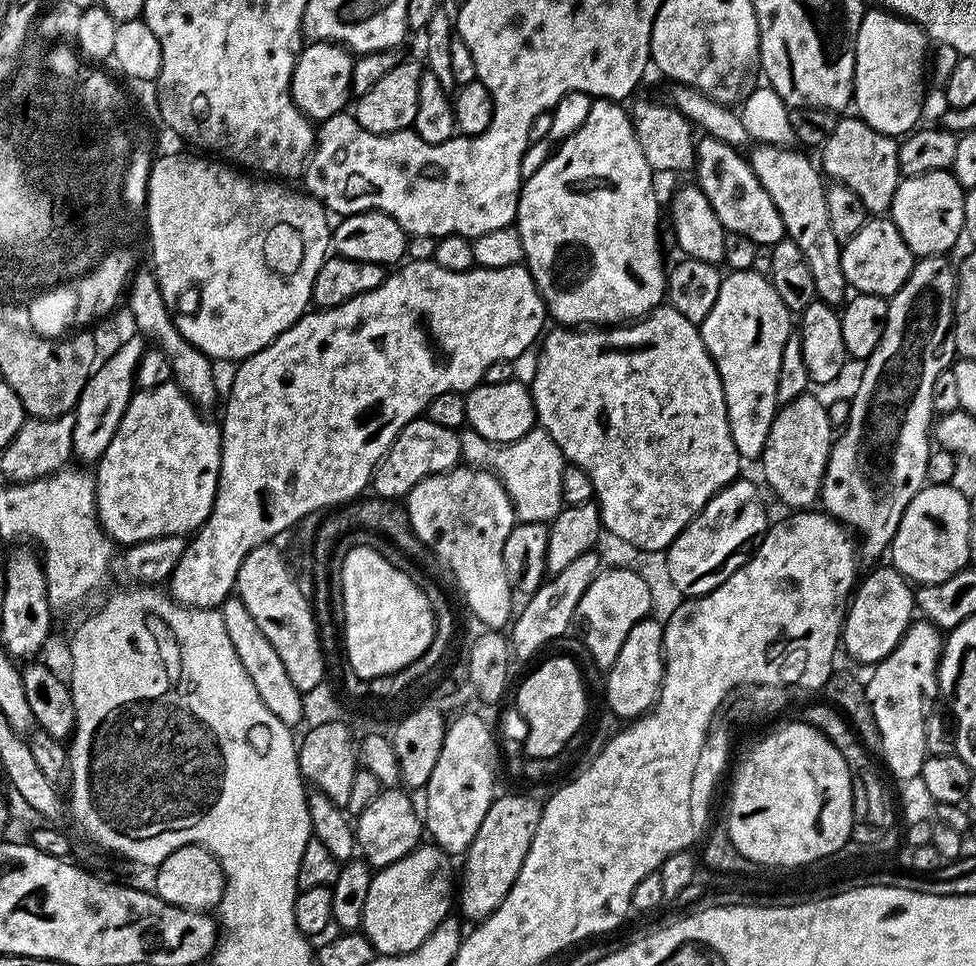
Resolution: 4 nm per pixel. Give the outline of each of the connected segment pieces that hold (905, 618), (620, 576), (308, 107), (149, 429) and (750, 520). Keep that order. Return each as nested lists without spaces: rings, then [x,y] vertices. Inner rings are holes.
[[[891,566],[876,568],[855,585],[842,620],[842,648],[860,664],[875,666],[898,646],[902,634],[914,619],[914,588]]]
[[[608,568],[600,570],[574,610],[571,631],[590,650],[597,668],[607,670],[614,666],[622,642],[638,622],[649,619],[652,608],[652,588],[632,568]]]
[[[317,40],[301,47],[292,75],[292,100],[309,120],[323,122],[349,107],[353,59],[353,53],[345,45],[333,44],[327,40]]]
[[[174,382],[145,388],[133,395],[110,446],[106,446],[94,471],[96,515],[109,540],[127,546],[163,536],[187,537],[204,525],[220,477],[220,426],[200,416],[203,416],[201,409]]]
[[[749,479],[733,480],[721,492],[712,496],[704,509],[674,538],[674,542],[666,550],[668,580],[681,592],[681,597],[705,596],[710,590],[722,586],[722,582],[726,582],[726,578],[730,578],[734,570],[738,570],[754,555],[756,547],[760,545],[770,527],[768,512],[764,509],[764,500],[758,489],[760,488]]]

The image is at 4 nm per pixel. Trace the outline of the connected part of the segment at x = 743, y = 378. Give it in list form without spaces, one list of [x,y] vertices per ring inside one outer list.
[[[729,271],[721,279],[718,299],[715,300],[710,314],[698,325],[700,337],[716,363],[716,369],[722,382],[722,390],[726,398],[728,425],[734,438],[734,446],[740,459],[760,460],[764,454],[766,438],[770,434],[770,426],[778,411],[776,387],[778,386],[778,366],[782,366],[782,350],[788,337],[793,335],[794,320],[789,315],[787,306],[778,298],[778,290],[774,290],[767,276],[760,276],[754,271]]]

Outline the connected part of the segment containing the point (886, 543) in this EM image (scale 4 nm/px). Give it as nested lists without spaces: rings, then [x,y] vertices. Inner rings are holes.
[[[947,255],[919,257],[913,263],[904,285],[888,300],[888,317],[886,318],[886,330],[882,334],[882,342],[878,342],[874,354],[869,356],[863,365],[865,368],[864,373],[860,376],[860,385],[857,386],[856,393],[850,396],[850,418],[833,439],[830,458],[826,462],[826,474],[822,478],[820,487],[819,507],[836,519],[839,524],[843,524],[845,528],[855,533],[858,537],[858,552],[863,559],[865,556],[868,560],[876,560],[883,552],[885,555],[891,549],[892,539],[898,530],[898,522],[902,522],[902,514],[906,514],[906,506],[910,506],[914,494],[918,494],[920,489],[925,487],[928,478],[928,454],[930,451],[928,440],[930,444],[930,429],[934,424],[930,393],[934,391],[934,378],[938,378],[938,374],[949,371],[950,365],[957,359],[952,337],[952,303],[956,297],[957,265],[951,264],[948,259]]]

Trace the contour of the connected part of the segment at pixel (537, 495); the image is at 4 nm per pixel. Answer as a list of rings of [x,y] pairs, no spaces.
[[[470,427],[460,432],[460,458],[469,468],[487,468],[502,482],[512,500],[516,519],[522,524],[548,524],[560,512],[562,498],[562,470],[565,459],[560,448],[542,427],[534,427],[522,438],[509,444],[489,445],[482,434]]]

